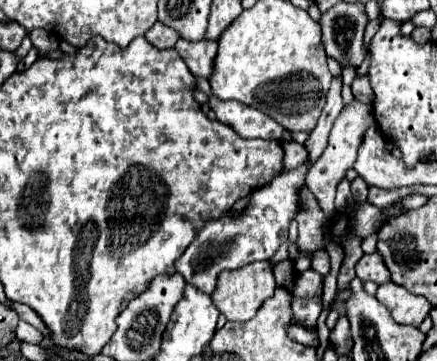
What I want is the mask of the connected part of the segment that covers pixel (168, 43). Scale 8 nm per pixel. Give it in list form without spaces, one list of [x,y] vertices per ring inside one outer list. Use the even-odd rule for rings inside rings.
[[[156,21],[148,31],[146,31],[146,41],[152,43],[158,49],[172,49],[176,45],[176,39],[180,37],[174,29],[164,27],[160,21]]]

